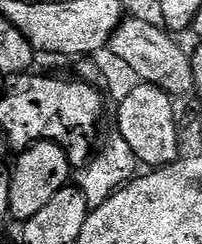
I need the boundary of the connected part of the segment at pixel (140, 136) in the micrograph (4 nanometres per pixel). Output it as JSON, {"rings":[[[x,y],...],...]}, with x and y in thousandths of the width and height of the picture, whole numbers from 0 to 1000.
{"rings":[[[698,336],[629,402],[609,402],[574,430],[574,537],[649,598],[668,648],[723,693],[807,689],[822,672],[861,672],[891,643],[896,525],[856,426],[861,398],[827,389],[812,369],[772,361],[757,344]]]}

